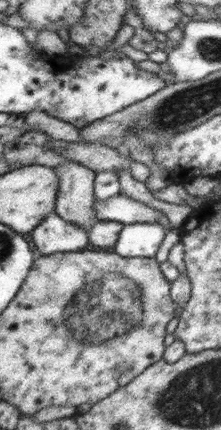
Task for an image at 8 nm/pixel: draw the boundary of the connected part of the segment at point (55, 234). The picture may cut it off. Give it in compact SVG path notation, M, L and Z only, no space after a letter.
M53 210L28 234L42 255L54 255L60 252L83 251L88 246L89 234L84 227L64 220Z

